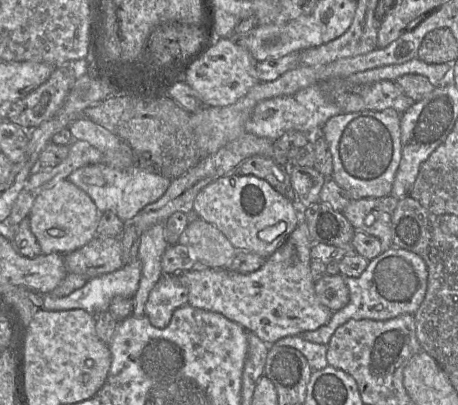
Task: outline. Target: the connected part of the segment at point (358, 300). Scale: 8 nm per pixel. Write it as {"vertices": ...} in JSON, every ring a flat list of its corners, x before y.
{"vertices":[[390,247,369,261,365,271,357,278,343,276,349,289,349,303,333,313,330,321,314,331,298,335,306,341,328,345,335,330,349,320,370,319,384,321,418,310,427,290,428,270,425,261,417,254,398,247]]}

